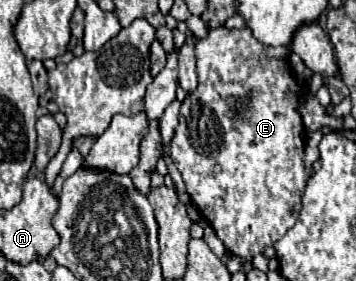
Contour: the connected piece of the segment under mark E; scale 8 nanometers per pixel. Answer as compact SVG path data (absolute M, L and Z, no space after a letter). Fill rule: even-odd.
M218 27L214 31L208 31L208 37L200 39L196 43L198 87L196 87L196 91L192 91L184 99L184 103L180 107L180 117L178 117L180 123L178 123L178 127L174 131L174 137L172 137L172 143L170 143L170 155L172 155L178 171L182 173L182 179L186 183L186 189L190 193L192 203L198 207L202 217L212 225L212 229L216 231L218 239L224 243L224 247L232 255L254 257L254 255L262 253L268 245L274 245L280 237L284 237L284 233L296 223L296 215L300 213L302 191L304 191L304 185L306 185L306 181L310 177L308 169L304 167L304 125L302 125L300 113L296 111L298 99L302 97L304 91L302 91L302 85L290 73L288 55L290 55L290 51L286 47L270 47L270 51L266 51L266 47L262 47L262 43L258 43L250 35L250 31L246 31L246 27L244 29L234 29L234 31Z

